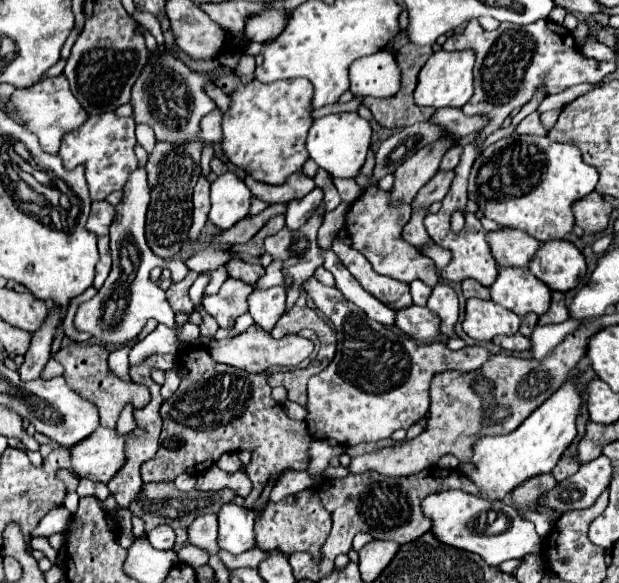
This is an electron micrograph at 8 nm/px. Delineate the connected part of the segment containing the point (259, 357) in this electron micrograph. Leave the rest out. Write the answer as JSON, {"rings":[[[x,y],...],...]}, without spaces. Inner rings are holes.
{"rings":[[[250,326],[246,332],[234,336],[234,338],[224,338],[224,340],[212,340],[208,344],[208,352],[216,362],[246,370],[246,372],[264,372],[270,366],[284,366],[284,368],[294,368],[302,360],[306,360],[314,350],[314,344],[306,338],[300,338],[298,334],[286,334],[284,338],[276,340],[268,332],[264,332],[260,326]]]}

